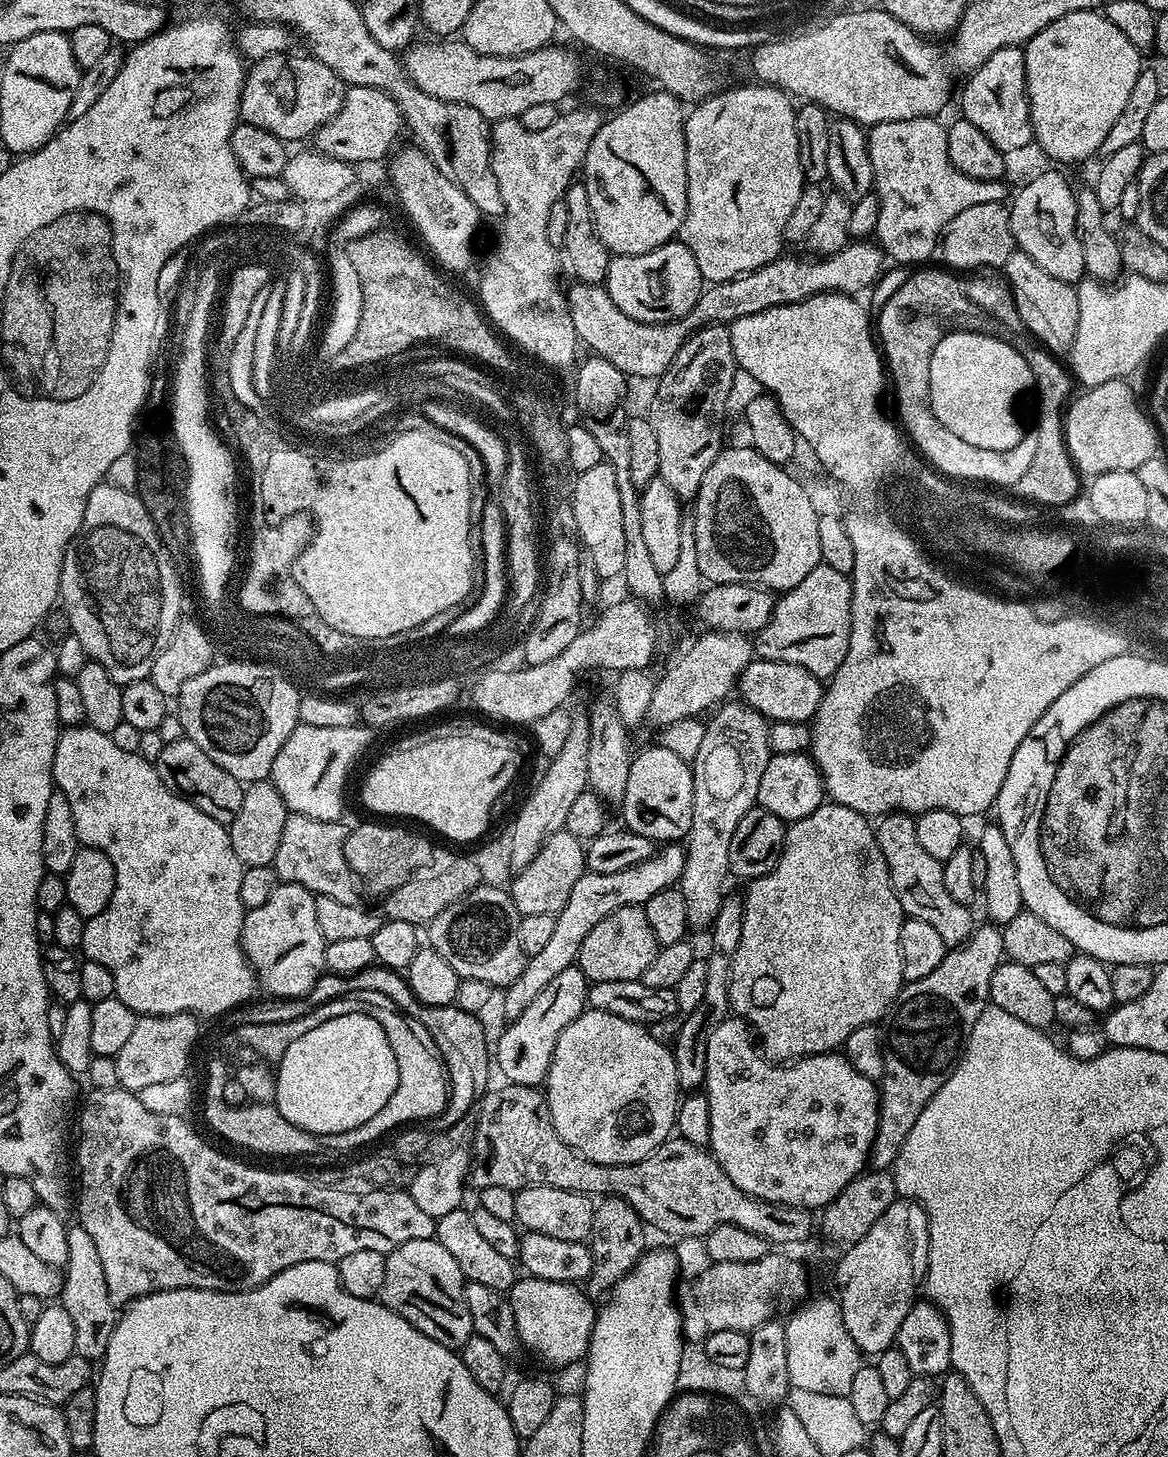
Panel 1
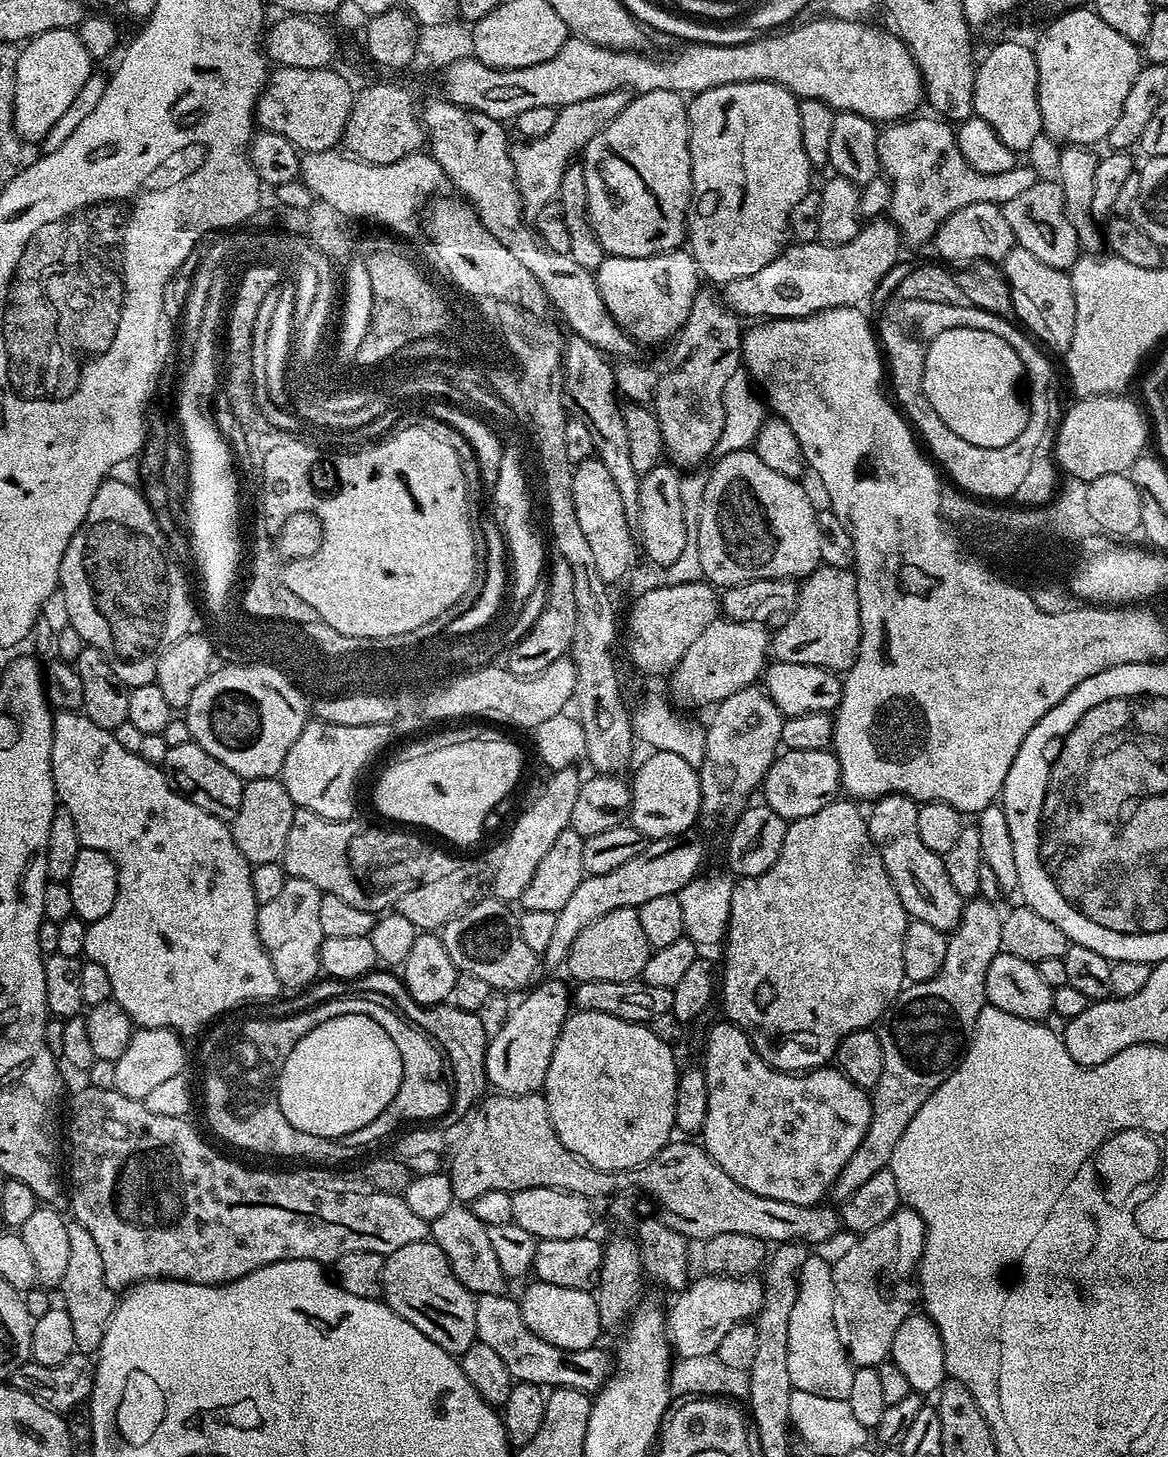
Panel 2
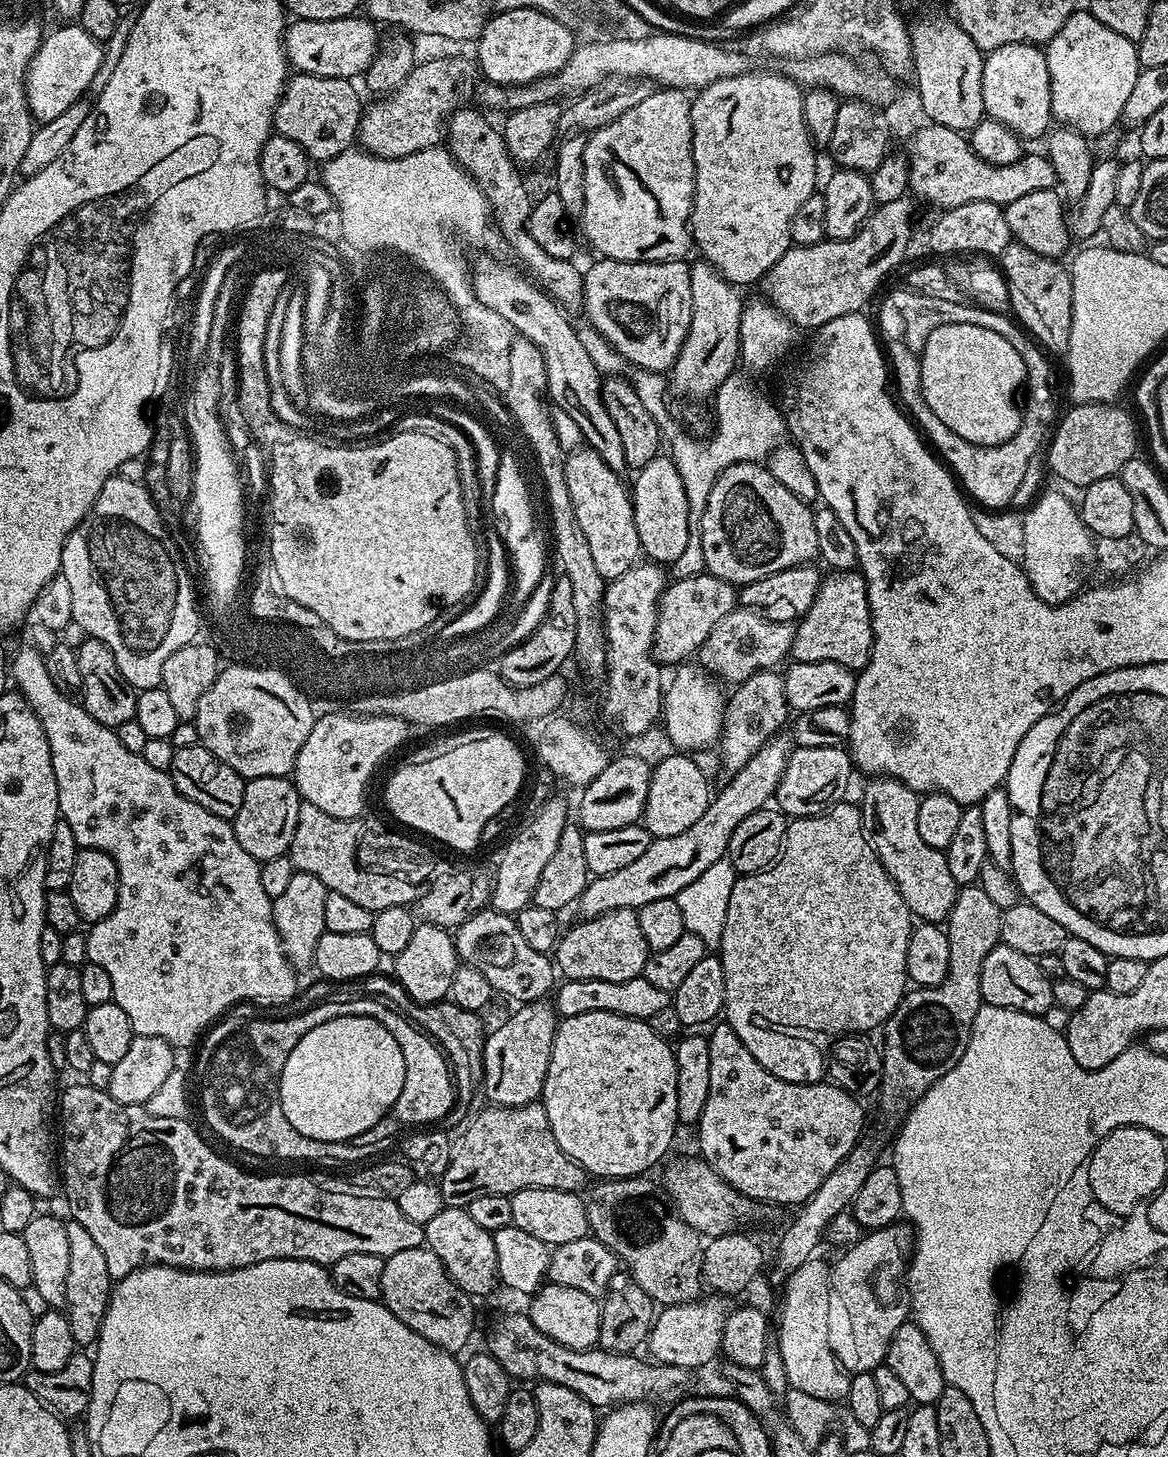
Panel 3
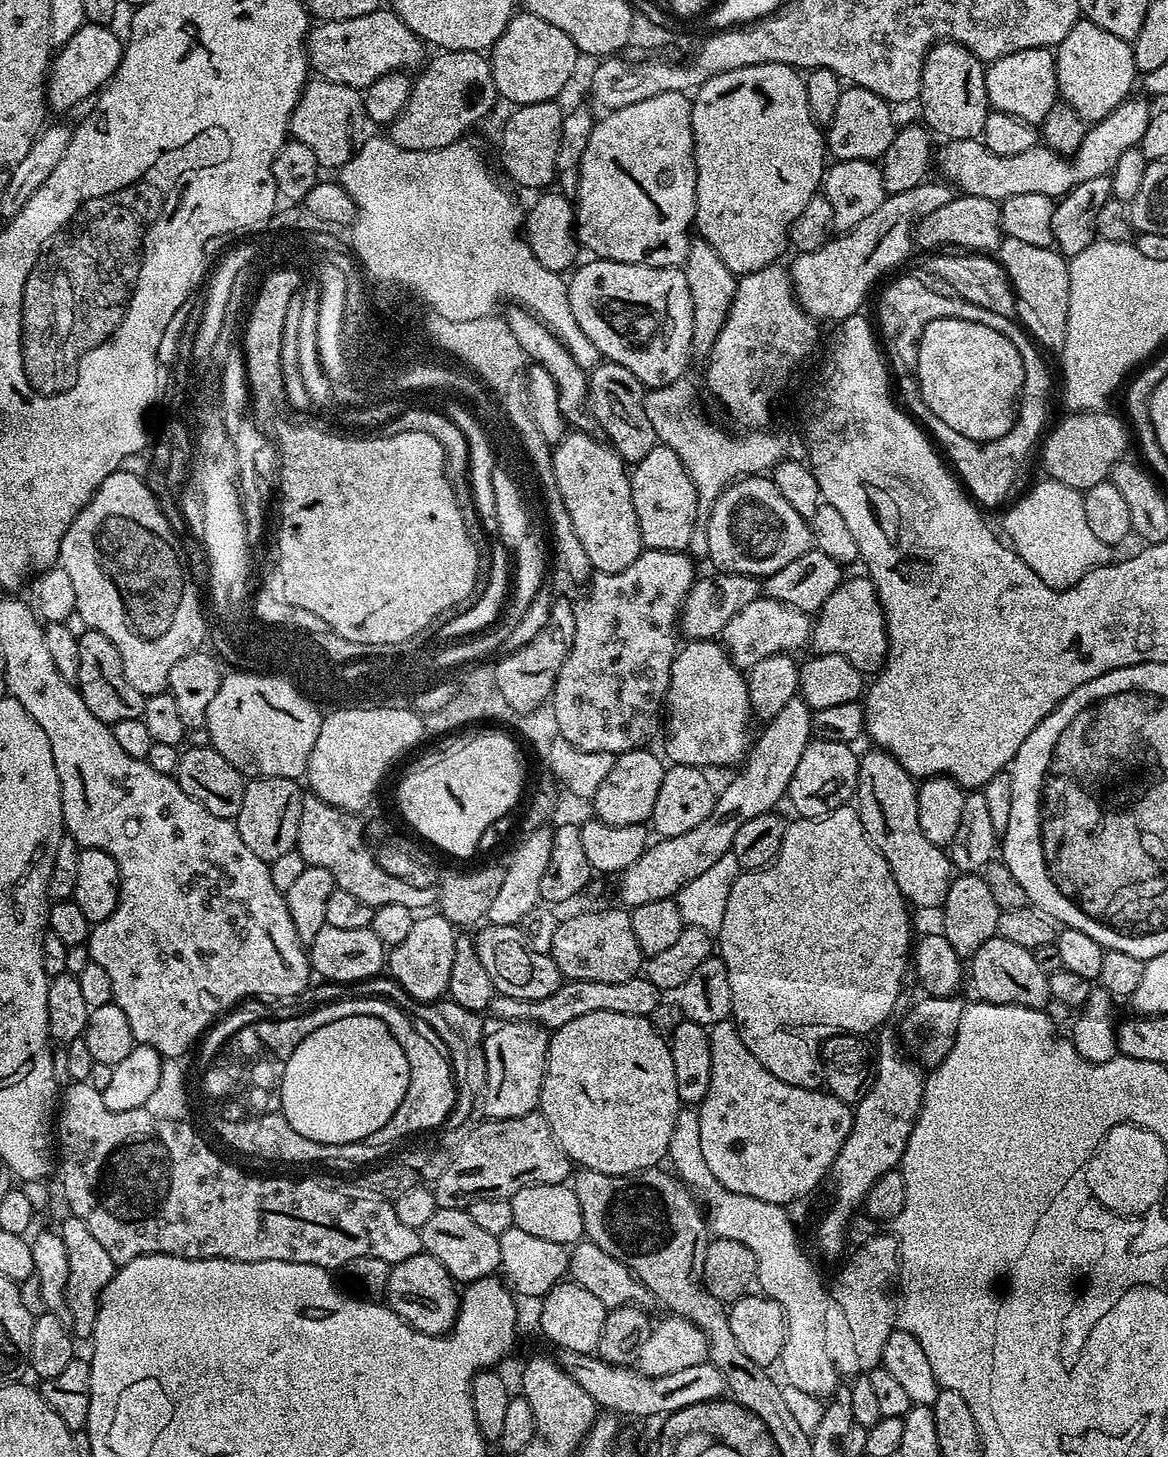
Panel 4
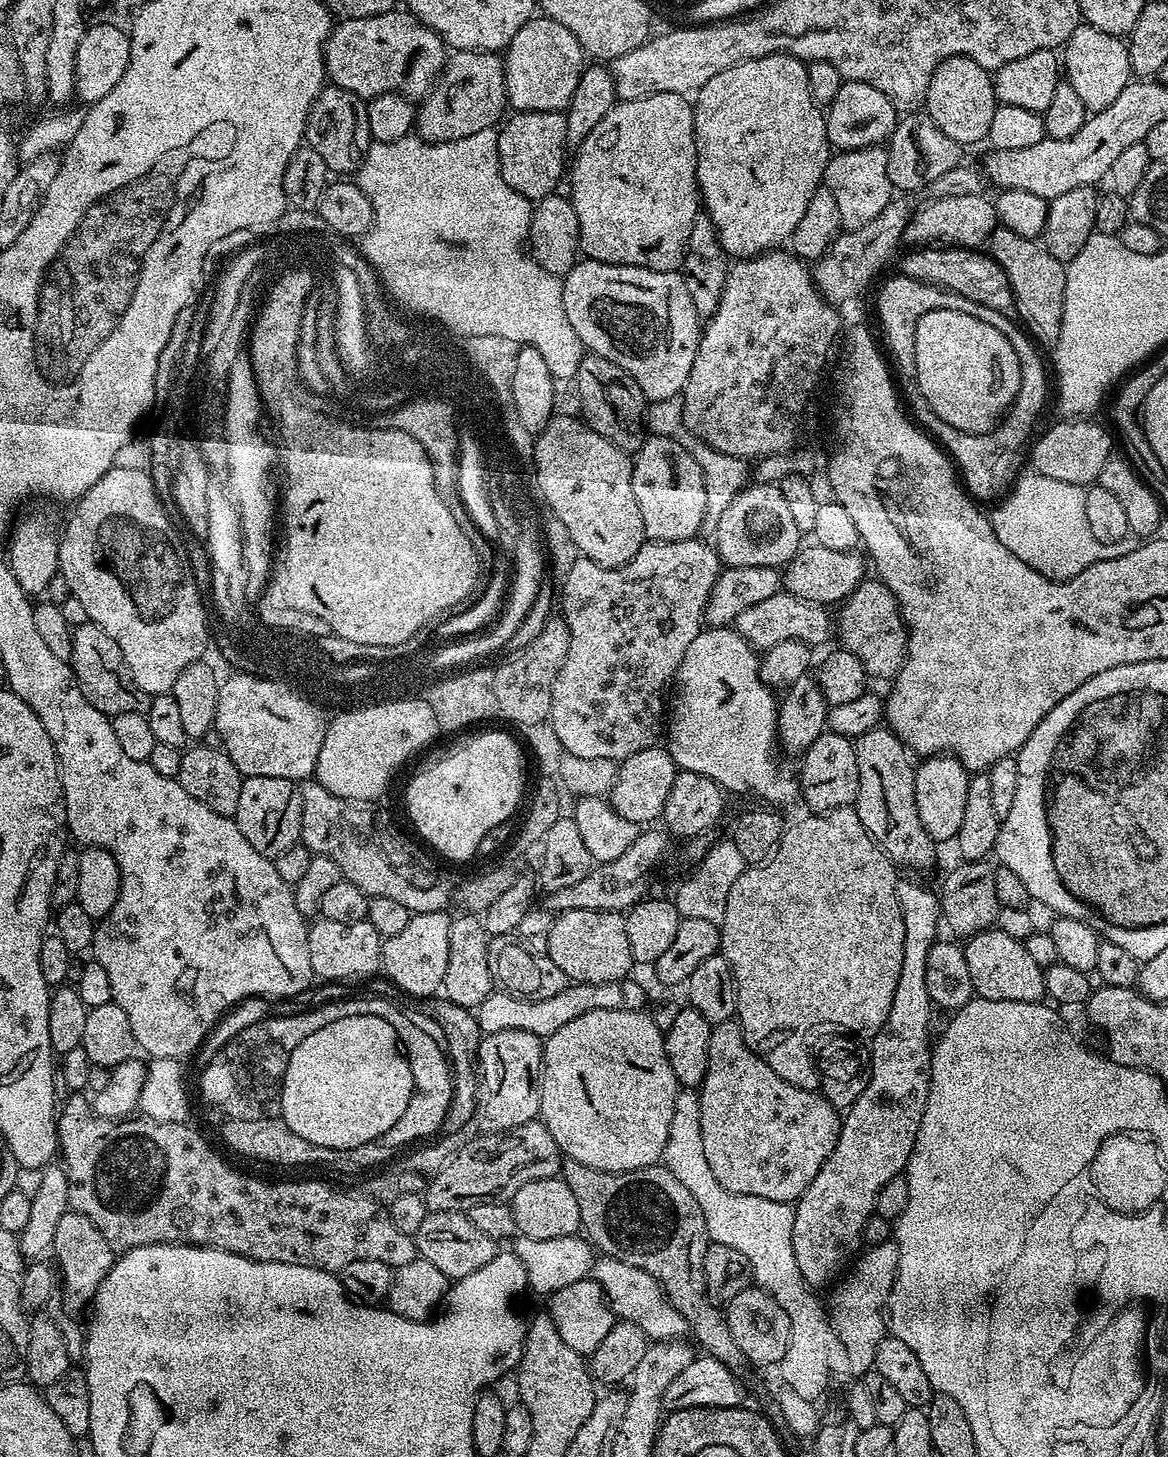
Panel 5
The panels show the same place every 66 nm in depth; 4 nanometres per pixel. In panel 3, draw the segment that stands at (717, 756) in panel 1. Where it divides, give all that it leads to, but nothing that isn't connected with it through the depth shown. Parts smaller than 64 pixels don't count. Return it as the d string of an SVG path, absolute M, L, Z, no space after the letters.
M769 670L766 672L755 672L746 678L746 682L735 685L736 692L727 697L724 706L724 728L720 731L718 749L720 748L720 760L729 768L729 773L735 773L762 750L762 746L768 739L777 735L780 728L789 723L790 709L786 690L784 689L784 678L779 671Z

